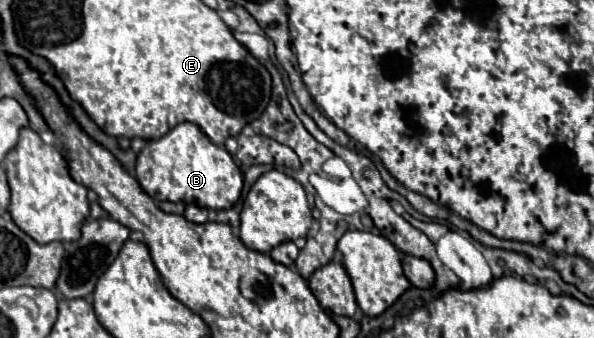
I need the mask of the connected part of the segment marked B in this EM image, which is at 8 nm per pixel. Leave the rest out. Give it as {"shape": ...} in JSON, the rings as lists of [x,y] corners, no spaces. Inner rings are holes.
{"shape":[[[182,122],[158,140],[150,140],[136,160],[136,178],[154,200],[198,204],[208,210],[228,210],[242,194],[244,178],[226,148],[216,146],[192,122]]]}

